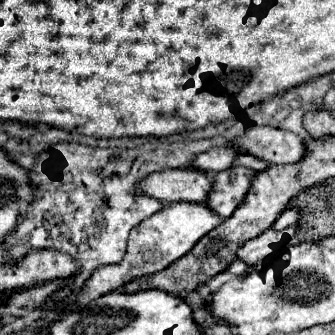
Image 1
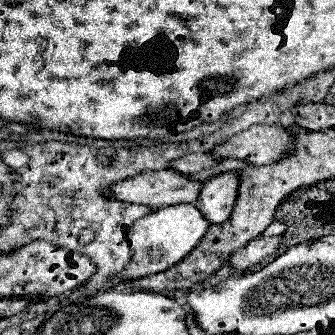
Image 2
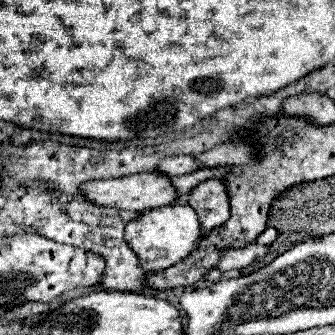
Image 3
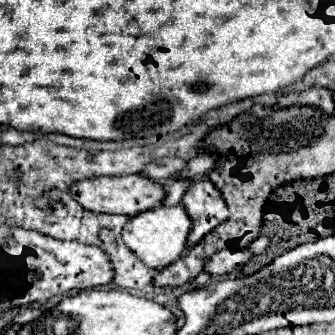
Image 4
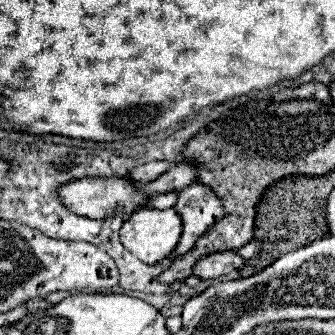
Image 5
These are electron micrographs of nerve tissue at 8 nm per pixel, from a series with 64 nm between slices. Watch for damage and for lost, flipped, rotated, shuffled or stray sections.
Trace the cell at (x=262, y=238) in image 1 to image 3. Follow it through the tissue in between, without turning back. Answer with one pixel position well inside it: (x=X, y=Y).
(x=236, y=259)

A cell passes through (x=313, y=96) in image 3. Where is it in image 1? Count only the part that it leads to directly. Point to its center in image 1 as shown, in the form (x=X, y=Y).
(x=324, y=123)

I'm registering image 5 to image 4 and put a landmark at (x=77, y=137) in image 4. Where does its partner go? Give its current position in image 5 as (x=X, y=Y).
(x=77, y=137)

